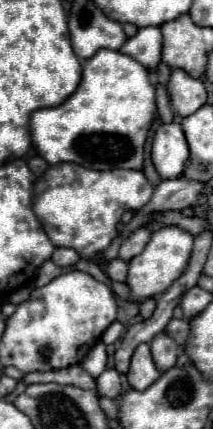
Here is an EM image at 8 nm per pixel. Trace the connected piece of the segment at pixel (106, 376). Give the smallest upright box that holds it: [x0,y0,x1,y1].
[97,368,121,398]

